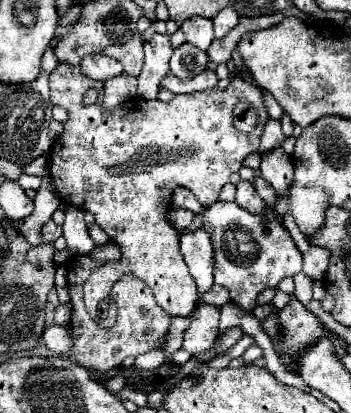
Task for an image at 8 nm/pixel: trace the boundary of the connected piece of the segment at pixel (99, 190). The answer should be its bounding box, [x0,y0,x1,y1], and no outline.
[50,63,268,327]

